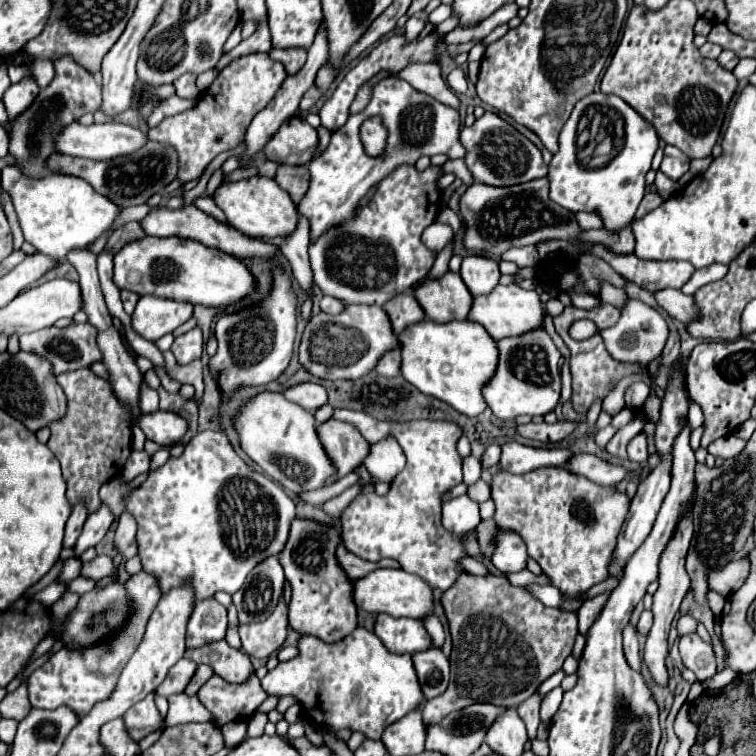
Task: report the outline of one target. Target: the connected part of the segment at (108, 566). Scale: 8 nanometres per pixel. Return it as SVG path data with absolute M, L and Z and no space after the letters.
M97 556L91 562L83 562L81 566L81 576L89 578L89 580L101 580L103 576L107 576L113 570L113 560L109 556Z

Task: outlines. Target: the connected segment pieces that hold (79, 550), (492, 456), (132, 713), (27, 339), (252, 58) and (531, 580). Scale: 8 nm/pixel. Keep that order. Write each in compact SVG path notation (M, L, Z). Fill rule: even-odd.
M101 506L95 514L91 514L87 518L83 530L81 530L81 536L77 538L77 542L73 546L75 558L79 558L87 548L95 546L105 536L105 532L109 530L111 522L113 522L113 516L111 516L111 512L109 512L107 506Z
M491 444L485 452L483 452L483 456L481 456L481 466L483 468L491 468L491 466L495 466L497 462L499 462L499 446L497 444Z
M155 692L147 694L147 698L137 702L135 706L131 706L121 718L123 718L123 724L129 732L129 736L135 742L145 738L149 732L163 728L163 720L161 720L157 706L155 706Z
M73 322L67 328L51 326L51 328L45 328L45 330L23 334L23 336L19 336L19 346L21 346L23 352L39 354L41 358L47 358L47 362L51 362L51 368L53 368L55 376L63 374L63 372L69 372L69 370L91 366L91 362L101 360L101 352L99 352L97 342L95 342L95 328L89 326L87 322L85 324Z
M267 52L241 56L219 72L215 82L199 94L201 98L193 108L165 118L157 128L149 130L147 136L155 142L171 146L177 152L177 178L183 184L197 180L215 156L237 148L245 140L245 130L251 124L251 118L271 102L285 78L287 72L283 70L283 64L275 62Z
M521 570L521 572L515 572L515 574L509 574L507 576L511 580L511 584L515 586L529 586L529 584L539 584L539 585L548 585L550 580L543 572L540 575L535 575L529 570Z

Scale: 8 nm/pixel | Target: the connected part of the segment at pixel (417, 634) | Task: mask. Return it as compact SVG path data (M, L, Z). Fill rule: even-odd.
M379 614L375 634L381 638L385 648L395 654L415 654L433 646L423 622L415 622L413 618L391 618L387 614Z

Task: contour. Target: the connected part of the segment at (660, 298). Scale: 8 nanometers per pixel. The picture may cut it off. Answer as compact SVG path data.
M657 290L655 294L657 304L673 318L677 318L679 322L691 322L695 318L695 302L691 300L691 296L685 296L681 290Z

